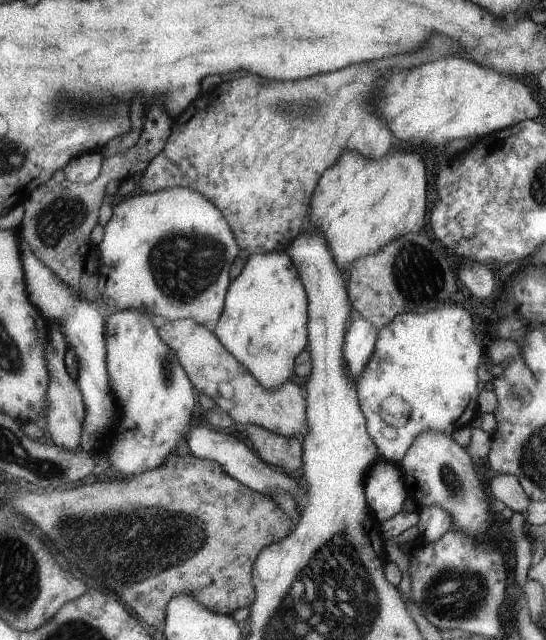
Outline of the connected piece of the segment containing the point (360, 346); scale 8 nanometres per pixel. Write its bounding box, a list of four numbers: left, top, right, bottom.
[343,319,376,380]

